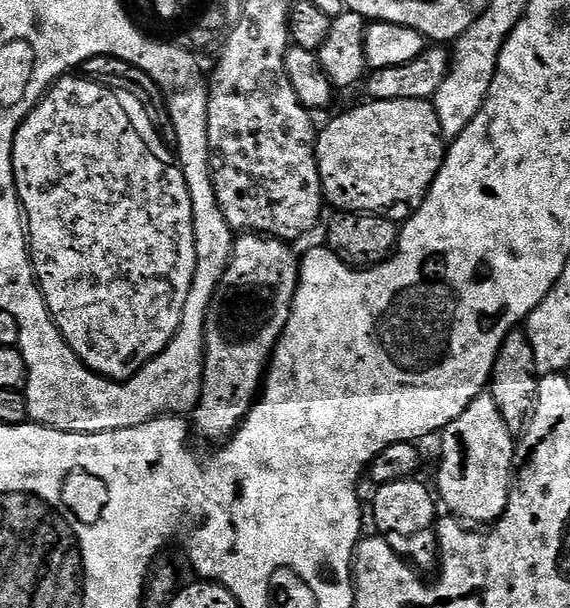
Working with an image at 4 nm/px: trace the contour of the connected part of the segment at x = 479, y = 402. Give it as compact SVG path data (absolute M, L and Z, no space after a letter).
M486 392L475 396L451 424L440 431L441 467L437 470L436 493L450 515L456 516L469 524L492 524L503 516L509 503L509 492L515 481L515 461L513 462L513 442L515 436L507 428L503 416L499 414L499 404L495 404L492 393Z

